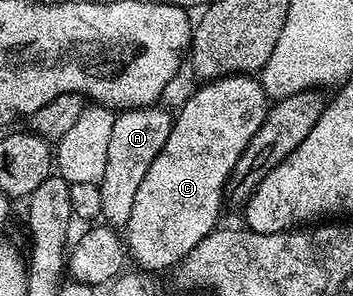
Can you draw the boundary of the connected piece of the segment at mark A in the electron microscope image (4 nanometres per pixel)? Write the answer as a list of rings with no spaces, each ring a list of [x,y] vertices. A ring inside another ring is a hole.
[[[157,105],[124,110],[114,118],[110,142],[107,145],[107,164],[103,179],[98,182],[101,217],[112,228],[124,228],[127,219],[130,218],[135,194],[139,191],[148,168],[170,135],[172,118],[172,114],[166,108]]]

